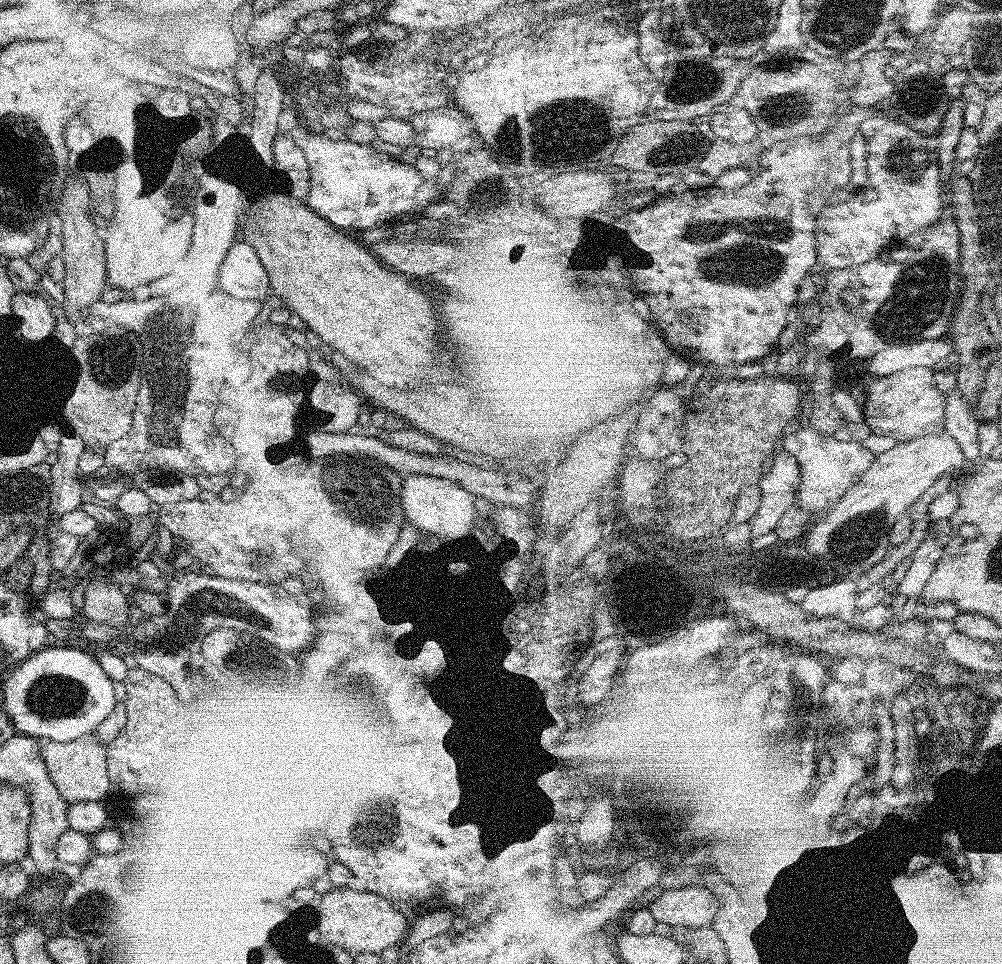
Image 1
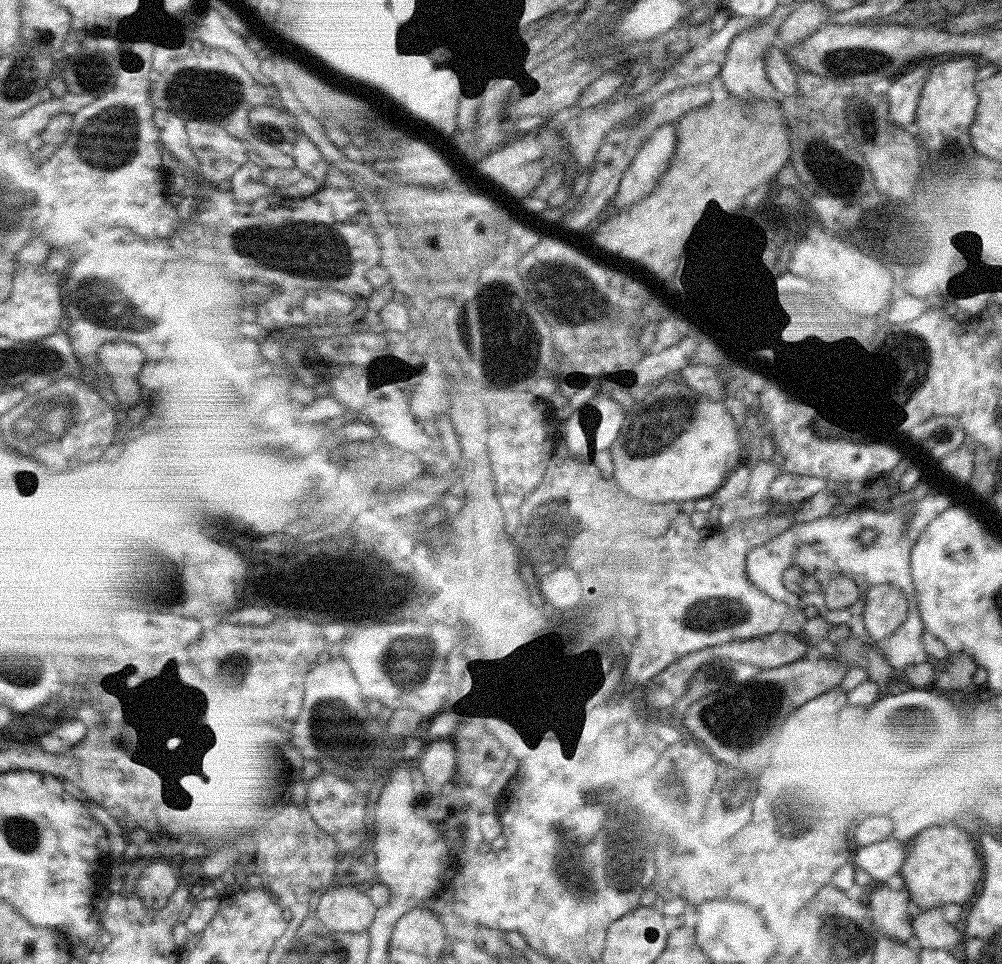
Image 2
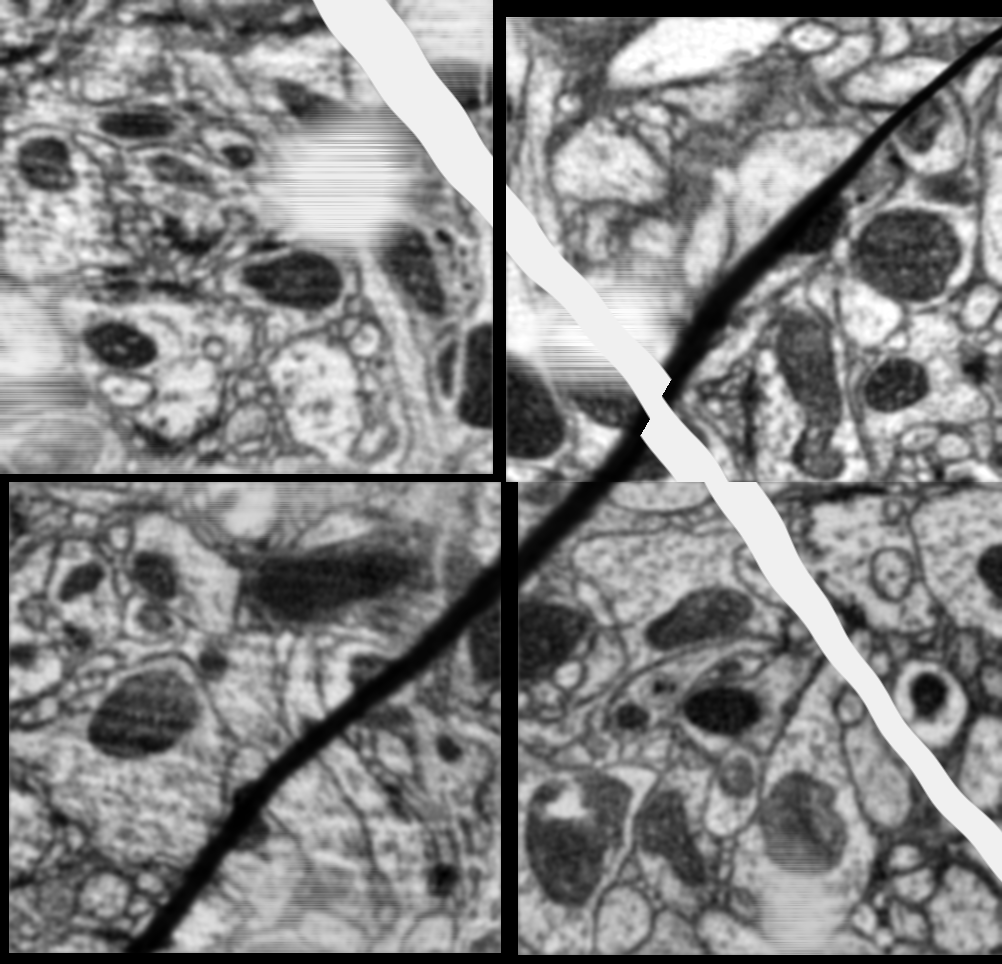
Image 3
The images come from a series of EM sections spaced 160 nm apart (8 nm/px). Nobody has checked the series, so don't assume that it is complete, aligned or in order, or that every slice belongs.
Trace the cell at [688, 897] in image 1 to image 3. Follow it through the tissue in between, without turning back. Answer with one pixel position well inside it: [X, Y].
[324, 931]

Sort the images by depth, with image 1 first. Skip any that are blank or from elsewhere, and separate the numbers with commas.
1, 2, 3

